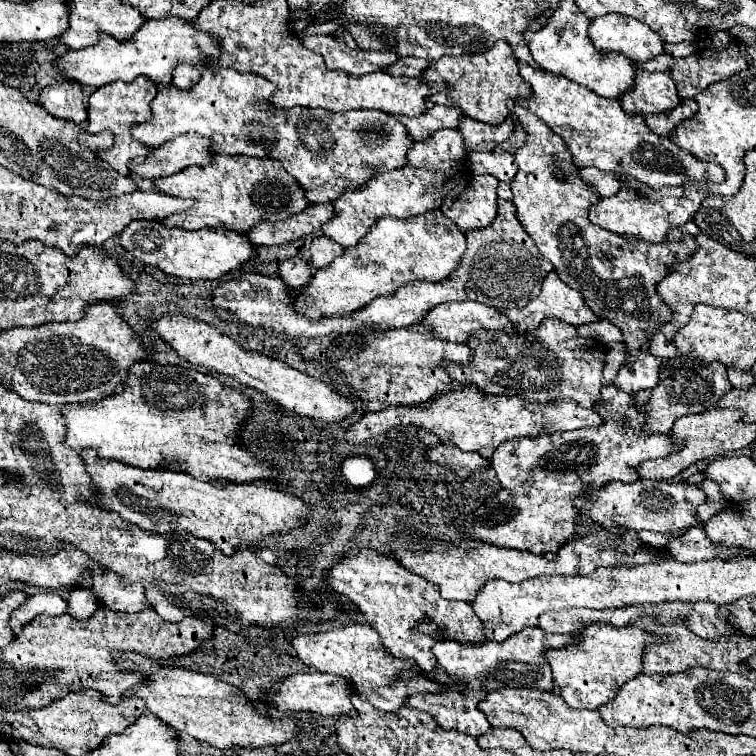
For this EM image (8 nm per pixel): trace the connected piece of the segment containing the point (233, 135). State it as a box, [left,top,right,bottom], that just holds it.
[132,68,412,204]

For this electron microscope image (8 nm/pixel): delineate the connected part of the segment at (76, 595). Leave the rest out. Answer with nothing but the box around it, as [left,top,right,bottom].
[68,588,96,620]

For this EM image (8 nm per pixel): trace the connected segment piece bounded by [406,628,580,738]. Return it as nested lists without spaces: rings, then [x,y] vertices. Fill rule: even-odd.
[[[524,628],[508,636],[504,642],[484,642],[478,646],[464,646],[456,640],[436,642],[432,652],[436,656],[436,668],[444,670],[452,680],[464,684],[464,690],[456,690],[452,684],[444,684],[444,690],[438,694],[420,692],[406,698],[406,706],[414,710],[428,712],[442,728],[458,730],[478,738],[480,734],[490,730],[490,722],[478,710],[478,702],[484,700],[484,694],[498,688],[538,688],[538,690],[554,690],[554,680],[548,664],[540,658],[540,652],[546,648],[562,648],[570,642],[578,642],[578,636],[572,634],[546,634],[540,628]]]

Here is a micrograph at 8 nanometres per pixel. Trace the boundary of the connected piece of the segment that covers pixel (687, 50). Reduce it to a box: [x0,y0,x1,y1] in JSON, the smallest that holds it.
[664,42,694,56]

